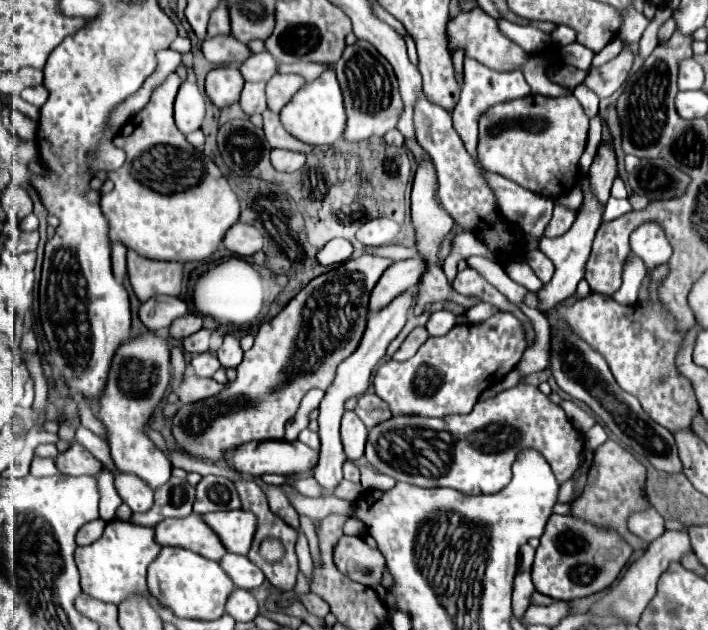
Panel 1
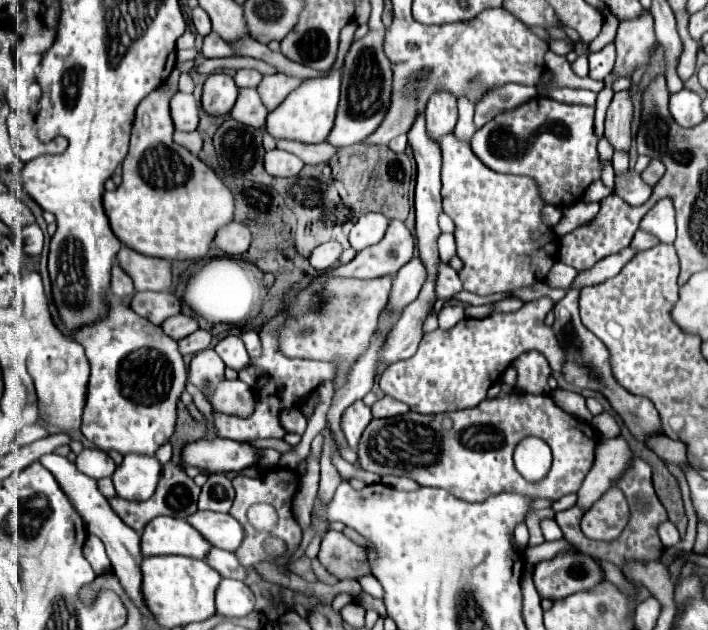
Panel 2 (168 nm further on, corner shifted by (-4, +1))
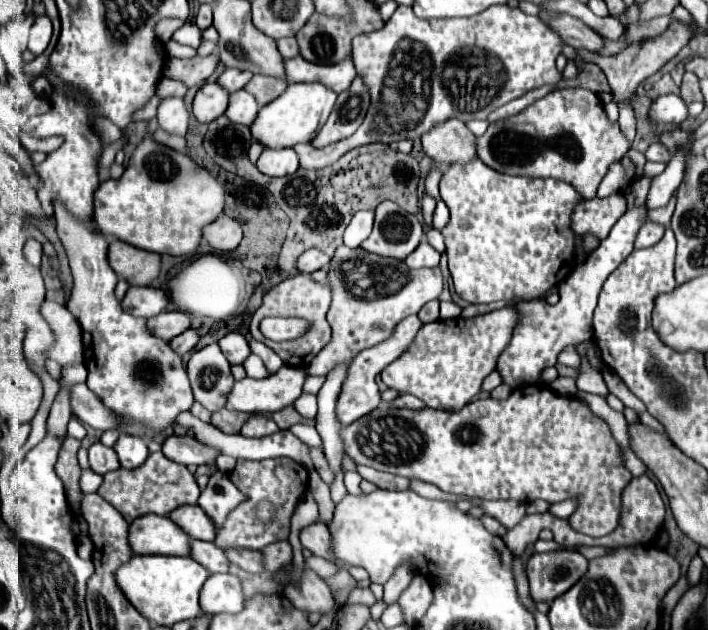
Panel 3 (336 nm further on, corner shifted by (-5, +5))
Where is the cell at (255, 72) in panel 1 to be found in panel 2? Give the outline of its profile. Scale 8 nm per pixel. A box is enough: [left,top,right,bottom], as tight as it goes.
[234,70,262,88]

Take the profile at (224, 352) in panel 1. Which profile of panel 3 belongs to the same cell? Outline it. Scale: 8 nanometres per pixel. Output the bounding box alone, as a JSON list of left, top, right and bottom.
[219,332,251,364]

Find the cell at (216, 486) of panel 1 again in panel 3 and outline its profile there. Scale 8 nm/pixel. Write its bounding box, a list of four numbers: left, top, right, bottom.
[199,470,245,526]

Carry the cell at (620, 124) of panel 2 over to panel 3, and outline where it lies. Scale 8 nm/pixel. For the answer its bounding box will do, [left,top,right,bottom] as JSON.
[595,20,691,106]

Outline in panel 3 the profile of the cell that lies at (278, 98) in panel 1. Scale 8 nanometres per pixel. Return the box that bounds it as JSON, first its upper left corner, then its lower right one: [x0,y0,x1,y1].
[245,74,289,106]

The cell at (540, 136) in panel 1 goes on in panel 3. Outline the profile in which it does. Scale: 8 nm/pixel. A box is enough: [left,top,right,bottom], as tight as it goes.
[477,88,629,198]

